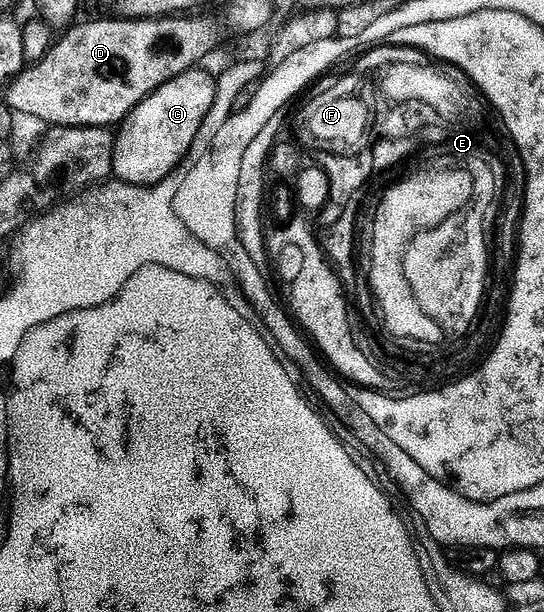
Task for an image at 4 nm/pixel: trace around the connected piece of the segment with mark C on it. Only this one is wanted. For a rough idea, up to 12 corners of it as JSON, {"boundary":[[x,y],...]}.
{"boundary":[[196,66],[122,121],[115,176],[152,188],[190,152],[215,101]]}

